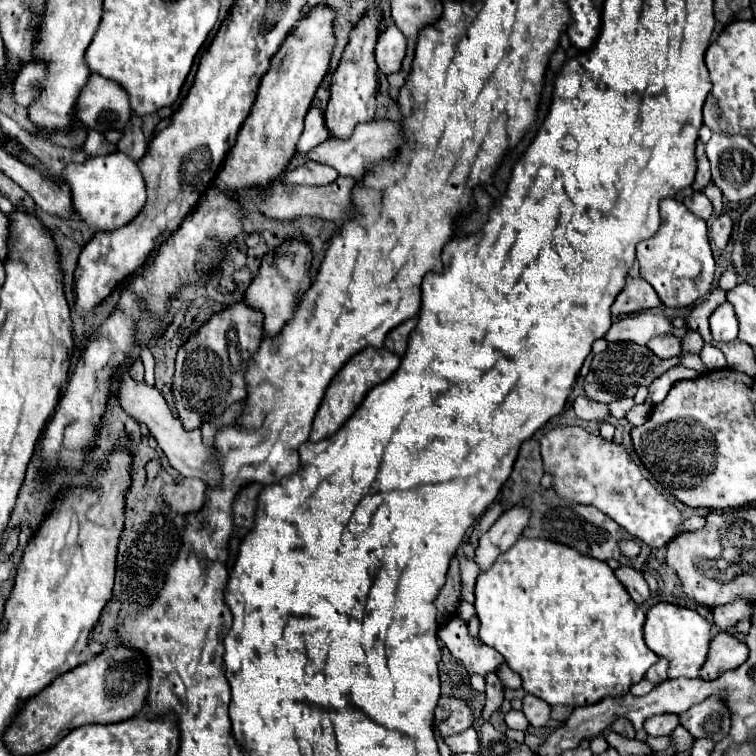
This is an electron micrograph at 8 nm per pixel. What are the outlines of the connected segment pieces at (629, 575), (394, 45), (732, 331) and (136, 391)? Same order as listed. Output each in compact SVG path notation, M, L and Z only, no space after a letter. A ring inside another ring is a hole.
M619 566L619 568L615 570L615 576L617 576L617 580L625 586L625 590L629 592L629 596L631 596L637 604L645 602L645 600L651 596L649 586L647 586L647 582L643 580L643 574L641 574L639 570L633 570L633 568L629 568L629 566Z
M387 24L375 44L375 62L379 72L393 74L401 70L401 62L405 56L405 36L393 24Z
M723 302L713 310L709 324L711 324L711 334L715 340L733 342L737 338L737 316L729 302Z
M127 372L121 374L119 388L117 388L117 398L121 408L135 420L141 422L149 428L151 436L157 440L159 448L165 452L169 458L171 466L181 472L181 476L191 476L191 478L201 478L207 486L219 486L221 484L221 472L219 466L211 464L211 454L213 450L203 446L201 442L201 432L199 430L185 430L183 424L179 422L177 416L171 414L165 398L155 386L147 386L145 382L135 382Z

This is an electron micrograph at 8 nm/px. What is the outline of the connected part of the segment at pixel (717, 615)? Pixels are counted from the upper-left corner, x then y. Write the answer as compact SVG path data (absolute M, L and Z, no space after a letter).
M735 600L735 602L731 602L731 604L713 608L713 622L715 622L721 630L729 630L729 628L733 628L741 618L749 618L749 616L751 616L751 602L745 602L745 600Z

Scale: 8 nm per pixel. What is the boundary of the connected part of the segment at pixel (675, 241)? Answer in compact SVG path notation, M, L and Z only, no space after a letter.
M673 198L661 200L661 226L655 236L637 244L637 260L641 276L655 288L661 302L669 308L693 306L699 298L707 296L713 284L715 260L709 246L705 220L699 220L685 208L683 202Z

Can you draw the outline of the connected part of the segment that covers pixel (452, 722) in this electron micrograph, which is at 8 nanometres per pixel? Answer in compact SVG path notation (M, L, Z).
M441 696L439 698L439 706L451 712L451 716L445 722L439 724L441 736L459 734L461 730L467 730L473 724L473 712L471 712L471 708L463 700L449 698L449 696Z

